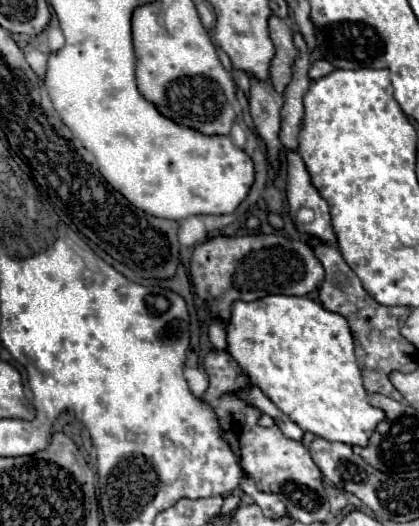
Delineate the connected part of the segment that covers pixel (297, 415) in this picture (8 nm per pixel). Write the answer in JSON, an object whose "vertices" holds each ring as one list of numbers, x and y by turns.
{"vertices":[[268,295,250,303,236,301,226,333,228,353,302,431,364,447,376,425,386,417,384,411,368,403,348,321,320,303,288,295]]}

